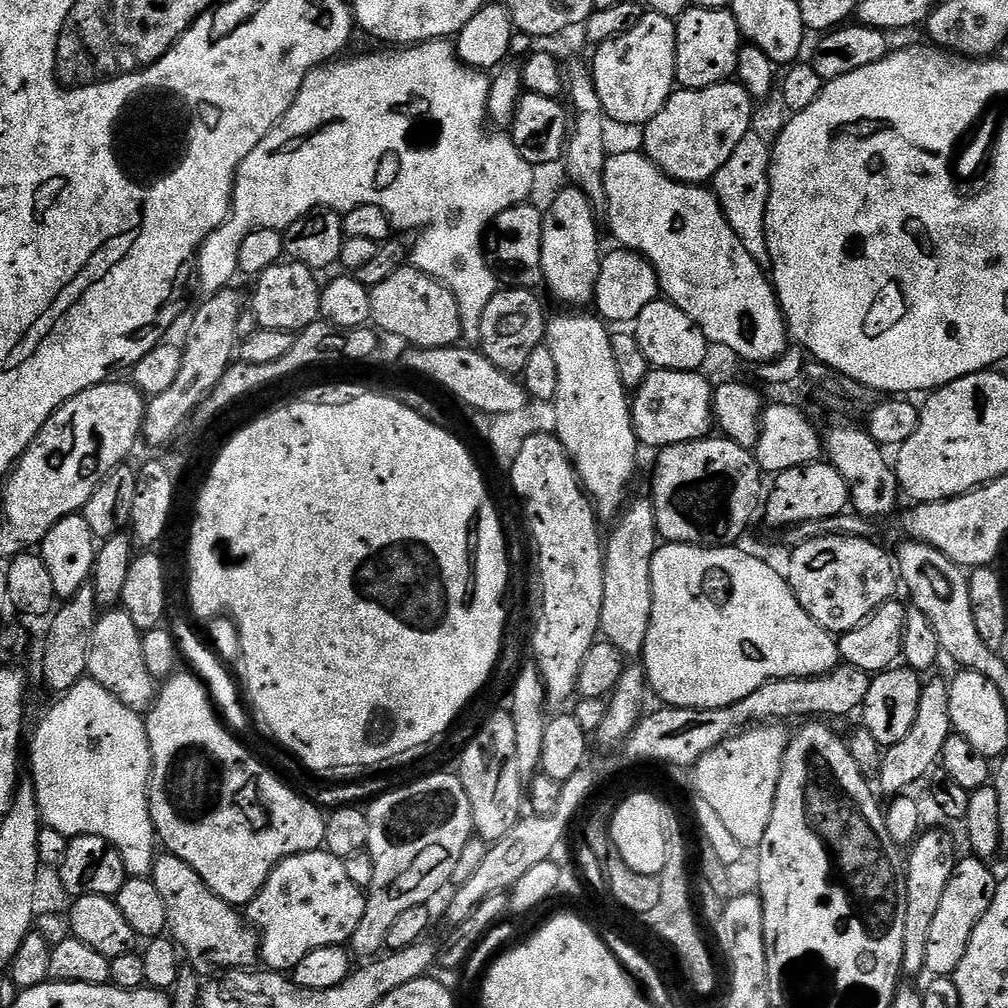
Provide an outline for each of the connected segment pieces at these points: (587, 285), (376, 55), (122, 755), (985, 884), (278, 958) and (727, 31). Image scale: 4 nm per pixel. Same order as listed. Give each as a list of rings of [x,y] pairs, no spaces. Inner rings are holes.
[[[565,186],[552,200],[552,205],[544,212],[544,237],[542,238],[542,270],[544,284],[552,291],[556,300],[561,300],[564,306],[588,306],[593,303],[596,294],[596,283],[600,273],[600,232],[596,229],[597,215],[592,211],[586,194],[573,186]]]
[[[447,39],[426,40],[423,44],[388,51],[392,52],[372,52],[369,56],[356,56],[353,60],[340,58],[335,62],[322,64],[320,67],[312,69],[312,73],[302,82],[300,92],[294,98],[290,110],[286,110],[286,114],[272,127],[270,134],[266,134],[266,138],[262,138],[262,142],[258,142],[258,146],[254,146],[254,150],[250,150],[250,154],[246,154],[242,166],[237,170],[236,185],[232,191],[232,210],[224,219],[224,224],[218,226],[218,230],[214,230],[204,239],[204,244],[198,253],[200,284],[205,288],[205,293],[211,294],[221,292],[222,289],[233,283],[232,279],[238,276],[236,259],[238,250],[242,250],[242,238],[246,238],[246,234],[250,234],[255,228],[286,230],[294,222],[298,222],[298,218],[319,208],[343,214],[358,206],[378,206],[390,217],[392,227],[397,233],[412,232],[415,228],[428,227],[420,236],[418,267],[420,271],[425,272],[428,276],[433,276],[439,284],[445,284],[452,291],[458,302],[463,339],[468,342],[476,342],[480,339],[482,313],[486,310],[490,298],[494,298],[494,294],[498,290],[497,273],[488,263],[484,250],[486,233],[492,219],[498,214],[502,214],[502,210],[510,210],[510,206],[518,206],[531,197],[528,195],[531,194],[538,176],[533,164],[526,162],[518,154],[511,135],[500,130],[490,131],[489,125],[486,123],[489,77],[483,71],[469,68],[468,65],[463,64],[456,54],[455,47]]]
[[[90,678],[80,680],[69,692],[63,693],[59,698],[53,700],[56,701],[53,702],[52,708],[45,710],[44,717],[37,722],[36,729],[32,732],[32,776],[30,776],[30,782],[36,788],[36,805],[40,808],[41,821],[47,827],[49,824],[58,835],[64,836],[63,838],[74,836],[106,838],[106,842],[110,842],[120,851],[120,856],[124,860],[125,873],[129,877],[151,877],[152,863],[156,861],[158,855],[158,837],[148,805],[148,785],[152,783],[152,751],[148,741],[148,731],[144,725],[145,717],[139,712],[130,710],[130,706],[122,706],[122,702],[118,702],[118,698],[114,698],[114,694],[110,694],[110,690],[102,690],[102,686],[98,686],[98,682],[94,682]]]
[[[975,854],[957,859],[956,869],[946,882],[946,891],[942,894],[942,902],[930,925],[930,942],[926,942],[927,975],[932,978],[955,977],[958,965],[966,954],[966,946],[970,946],[970,938],[974,934],[974,926],[982,922],[982,914],[990,910],[990,902],[994,902],[994,894],[998,876],[988,869],[989,865]]]
[[[317,850],[286,858],[274,869],[255,900],[246,908],[247,919],[260,937],[260,960],[263,967],[274,972],[287,973],[314,950],[347,945],[354,930],[358,930],[358,922],[362,922],[367,901],[365,889],[354,886],[354,882],[346,874],[344,861],[339,860],[333,852]]]
[[[689,7],[676,20],[676,83],[681,89],[723,84],[736,71],[742,47],[740,27],[731,11]]]

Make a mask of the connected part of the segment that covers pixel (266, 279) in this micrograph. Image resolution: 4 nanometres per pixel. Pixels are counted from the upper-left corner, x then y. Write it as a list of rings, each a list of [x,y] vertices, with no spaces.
[[[281,262],[270,266],[261,276],[255,277],[256,289],[250,292],[250,312],[256,317],[261,328],[282,330],[297,334],[310,326],[320,315],[321,281],[316,281],[317,273],[304,264]]]

